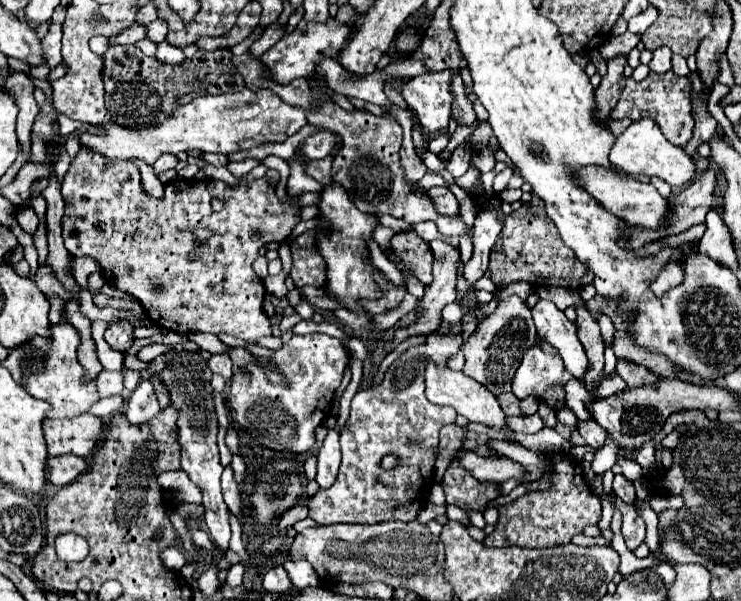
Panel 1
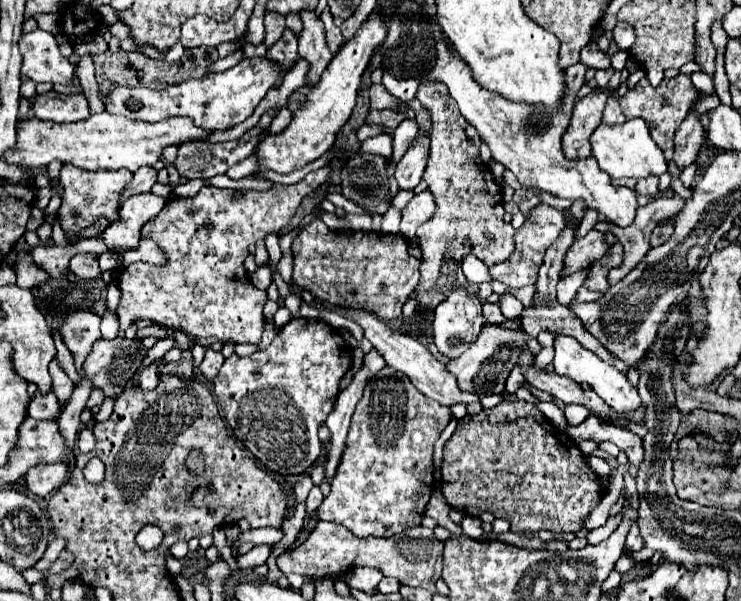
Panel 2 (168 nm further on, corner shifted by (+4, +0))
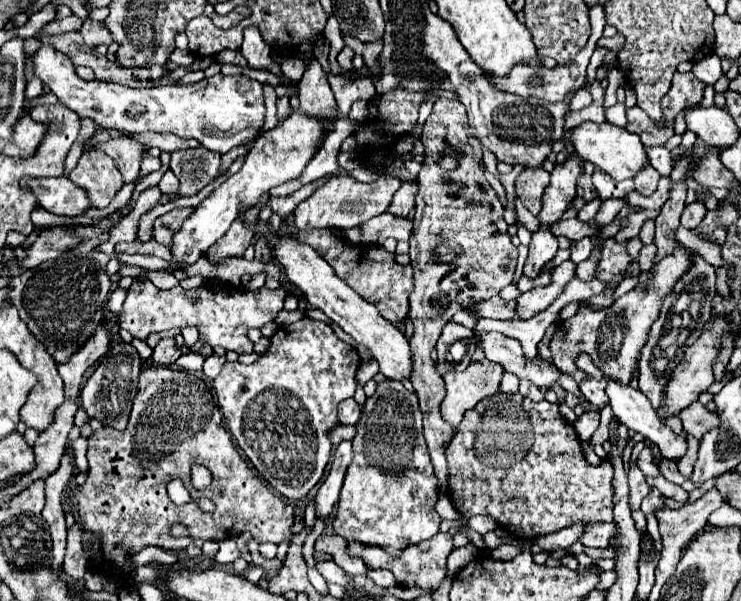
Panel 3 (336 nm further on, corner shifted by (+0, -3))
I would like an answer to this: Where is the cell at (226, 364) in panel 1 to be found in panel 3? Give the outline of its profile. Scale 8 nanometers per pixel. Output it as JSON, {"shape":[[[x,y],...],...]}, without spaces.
{"shape":[[[211,355],[205,359],[205,365],[203,365],[203,373],[209,377],[209,379],[215,379],[219,373],[221,373],[221,367],[225,363],[225,357],[219,357],[219,355]]]}

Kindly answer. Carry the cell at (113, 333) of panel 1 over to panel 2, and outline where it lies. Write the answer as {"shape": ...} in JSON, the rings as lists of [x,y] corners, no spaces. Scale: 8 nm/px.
{"shape":[[[119,336],[115,340],[97,340],[91,354],[83,364],[85,378],[99,388],[105,398],[117,398],[123,394],[127,382],[139,372],[141,360],[145,358],[141,344]]]}

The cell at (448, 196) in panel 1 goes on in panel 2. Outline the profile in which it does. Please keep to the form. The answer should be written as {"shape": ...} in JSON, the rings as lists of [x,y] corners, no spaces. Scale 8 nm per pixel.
{"shape":[[[421,192],[409,200],[409,204],[401,212],[401,226],[399,234],[403,234],[407,240],[413,240],[417,226],[427,222],[435,212],[435,200],[431,198],[431,192]]]}

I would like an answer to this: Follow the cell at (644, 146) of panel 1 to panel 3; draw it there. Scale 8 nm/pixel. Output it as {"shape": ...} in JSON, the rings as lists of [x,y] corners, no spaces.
{"shape":[[[581,123],[579,127],[575,127],[571,141],[579,157],[603,169],[615,181],[633,179],[639,171],[643,171],[649,165],[649,157],[645,153],[641,137],[637,133],[629,133],[623,127],[615,127],[611,123]]]}

